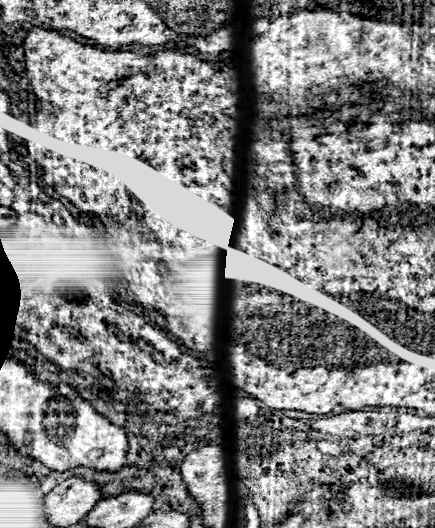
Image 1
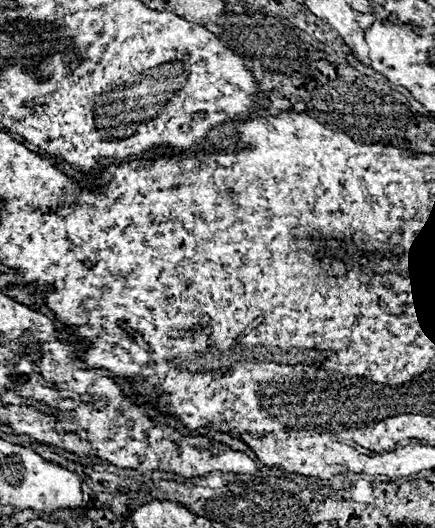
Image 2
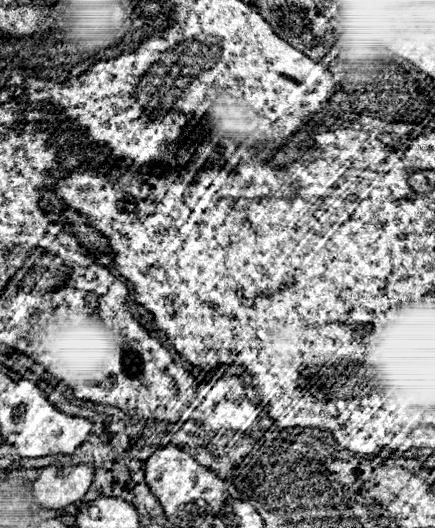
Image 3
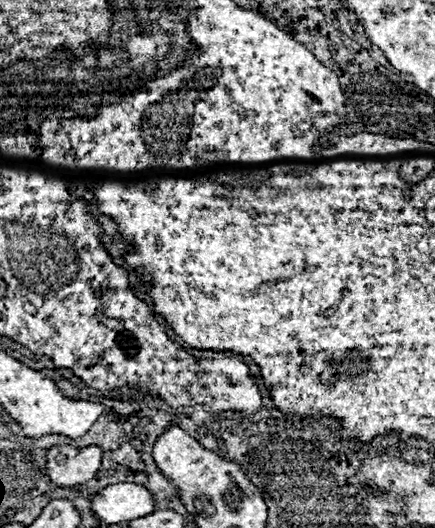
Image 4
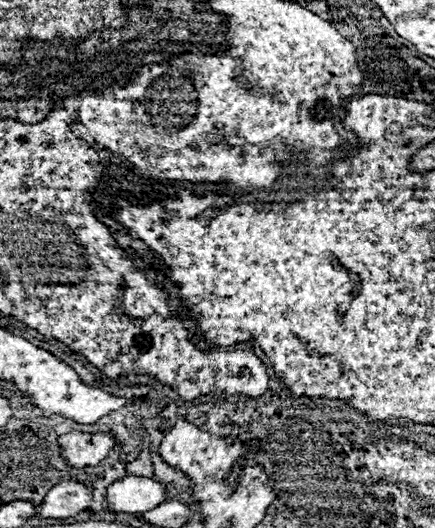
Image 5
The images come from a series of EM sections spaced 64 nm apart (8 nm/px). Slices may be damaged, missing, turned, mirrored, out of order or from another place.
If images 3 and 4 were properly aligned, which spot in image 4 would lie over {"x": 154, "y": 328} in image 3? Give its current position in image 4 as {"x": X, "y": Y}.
{"x": 150, "y": 314}

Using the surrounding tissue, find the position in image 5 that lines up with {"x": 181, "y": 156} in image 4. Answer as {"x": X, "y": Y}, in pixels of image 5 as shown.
{"x": 187, "y": 123}

